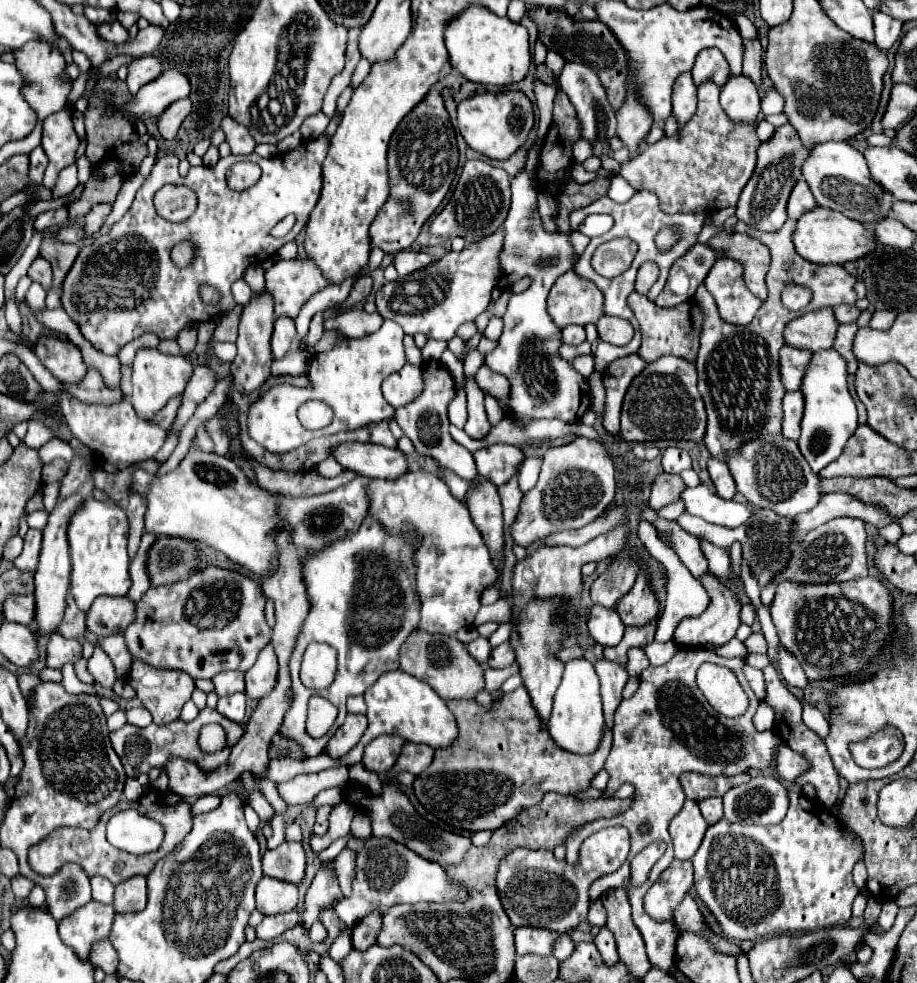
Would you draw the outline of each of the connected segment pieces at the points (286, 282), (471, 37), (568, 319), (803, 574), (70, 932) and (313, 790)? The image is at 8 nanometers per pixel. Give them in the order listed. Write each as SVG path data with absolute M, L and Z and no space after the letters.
M309 257L277 261L265 271L265 279L267 291L275 299L275 315L289 315L291 319L297 317L299 309L311 295L329 285Z
M469 7L447 25L445 45L451 55L451 65L473 83L497 87L519 83L525 79L531 65L527 29L481 7Z
M567 271L551 287L547 299L547 311L553 323L563 329L567 325L589 325L597 323L603 315L603 295L587 279L581 279L573 271Z
M841 517L833 519L815 531L807 533L797 545L791 549L789 563L773 583L765 585L761 589L761 601L763 605L769 605L775 597L775 587L783 581L791 583L841 583L841 581L851 581L851 579L861 579L869 575L867 567L867 533L865 533L865 523L861 519L851 519L851 517Z
M89 901L85 907L81 907L81 911L69 915L69 919L61 919L59 935L81 959L87 959L91 945L109 937L113 917L115 911L111 905Z
M333 767L311 775L297 775L295 779L277 783L275 787L287 805L305 805L313 801L313 797L319 791L345 783L347 783L347 767Z

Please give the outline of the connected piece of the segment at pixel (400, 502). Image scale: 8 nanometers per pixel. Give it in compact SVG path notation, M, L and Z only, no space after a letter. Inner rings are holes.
M427 471L401 475L395 481L369 481L369 515L395 537L415 547L417 593L421 601L419 629L453 635L465 623L473 623L481 591L495 585L497 567L470 517L467 505L458 501L443 479Z

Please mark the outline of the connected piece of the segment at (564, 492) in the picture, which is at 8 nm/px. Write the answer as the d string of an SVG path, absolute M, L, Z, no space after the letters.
M577 437L559 447L549 447L543 455L537 485L523 495L519 515L513 523L517 545L529 547L533 541L563 529L581 527L579 517L599 517L615 497L615 467L603 445L593 439Z

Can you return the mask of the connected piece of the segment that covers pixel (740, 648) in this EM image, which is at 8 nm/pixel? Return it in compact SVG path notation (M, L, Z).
M731 639L725 647L715 647L713 651L721 657L741 657L741 659L747 657L747 647L739 639Z

